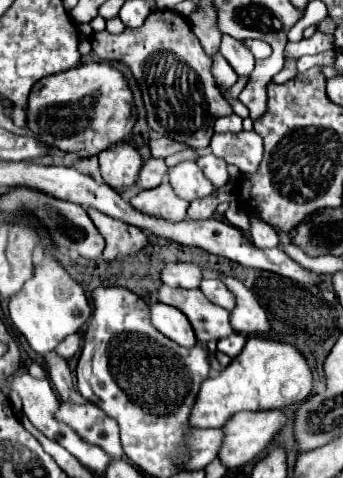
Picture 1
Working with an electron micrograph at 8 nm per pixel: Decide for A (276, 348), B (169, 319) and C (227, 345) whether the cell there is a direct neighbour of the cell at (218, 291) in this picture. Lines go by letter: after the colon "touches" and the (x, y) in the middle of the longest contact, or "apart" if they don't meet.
A: apart
B: apart
C: apart

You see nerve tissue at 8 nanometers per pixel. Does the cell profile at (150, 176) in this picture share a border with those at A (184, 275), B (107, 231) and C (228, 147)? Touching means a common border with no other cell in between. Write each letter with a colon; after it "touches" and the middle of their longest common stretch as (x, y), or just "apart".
A: apart
B: apart
C: apart

